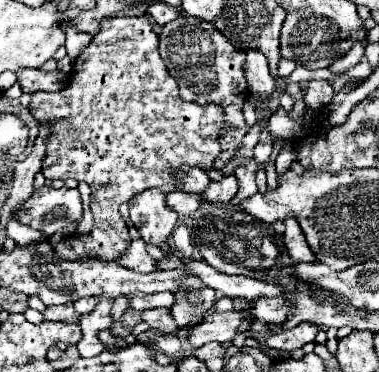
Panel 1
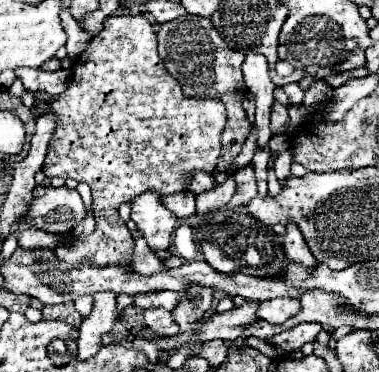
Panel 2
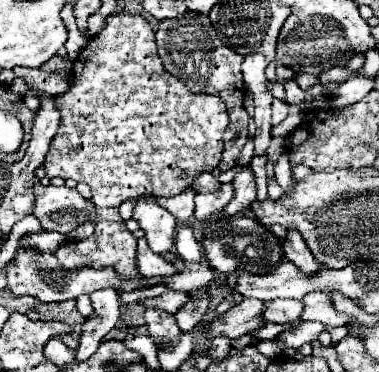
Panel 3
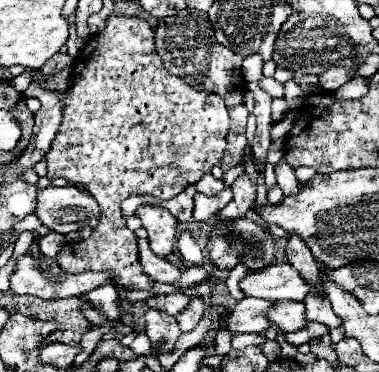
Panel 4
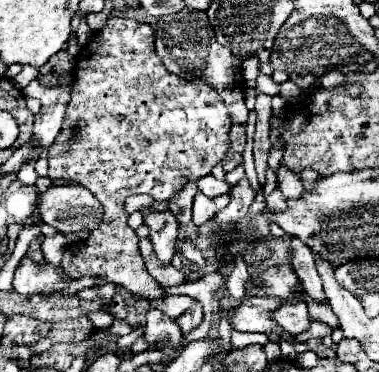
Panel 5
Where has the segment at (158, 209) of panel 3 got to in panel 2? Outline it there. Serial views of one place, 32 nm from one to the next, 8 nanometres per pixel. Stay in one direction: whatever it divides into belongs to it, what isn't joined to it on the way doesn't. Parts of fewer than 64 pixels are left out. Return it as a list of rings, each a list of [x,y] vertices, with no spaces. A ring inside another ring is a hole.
[[[144,192],[132,200],[132,220],[138,224],[138,230],[154,252],[170,250],[176,216],[160,204],[160,196],[156,192]]]

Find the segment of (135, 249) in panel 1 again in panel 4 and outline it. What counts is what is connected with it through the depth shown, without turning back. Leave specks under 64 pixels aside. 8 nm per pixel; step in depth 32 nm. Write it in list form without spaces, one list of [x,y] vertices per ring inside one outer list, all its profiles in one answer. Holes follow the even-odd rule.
[[[138,240],[138,252],[144,264],[144,272],[148,272],[148,276],[152,276],[152,280],[162,282],[162,284],[176,284],[180,278],[180,268],[172,266],[168,260],[160,260],[152,248],[148,240]]]

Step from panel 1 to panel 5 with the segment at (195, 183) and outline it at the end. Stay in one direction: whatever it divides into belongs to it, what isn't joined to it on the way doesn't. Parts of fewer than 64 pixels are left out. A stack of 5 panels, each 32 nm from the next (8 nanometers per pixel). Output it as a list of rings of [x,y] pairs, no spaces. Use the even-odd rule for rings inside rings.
[[[212,174],[200,178],[198,188],[200,188],[200,192],[204,192],[210,198],[216,198],[216,196],[222,196],[222,194],[230,192],[230,184],[224,182],[224,180],[216,180]]]

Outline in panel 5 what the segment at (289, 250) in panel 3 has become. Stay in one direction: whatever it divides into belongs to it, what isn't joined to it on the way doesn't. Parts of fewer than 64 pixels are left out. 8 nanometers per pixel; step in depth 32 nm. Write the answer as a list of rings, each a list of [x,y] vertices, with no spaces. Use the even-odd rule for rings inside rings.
[[[292,238],[290,248],[292,248],[292,266],[298,274],[298,280],[304,286],[306,296],[310,296],[318,304],[326,304],[326,296],[324,296],[324,290],[322,290],[322,284],[320,284],[320,276],[316,272],[312,250],[296,238]]]

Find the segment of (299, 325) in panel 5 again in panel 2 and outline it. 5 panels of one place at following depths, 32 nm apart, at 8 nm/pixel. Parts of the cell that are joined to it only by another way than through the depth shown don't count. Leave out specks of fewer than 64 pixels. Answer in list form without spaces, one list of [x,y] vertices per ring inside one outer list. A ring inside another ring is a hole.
[[[276,298],[260,302],[260,318],[272,324],[284,324],[300,312],[300,302],[292,298]]]

